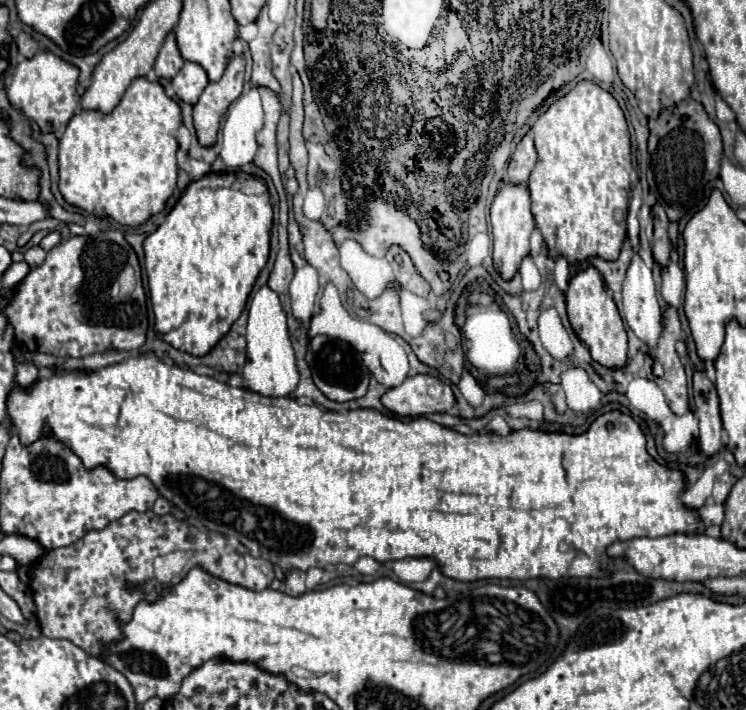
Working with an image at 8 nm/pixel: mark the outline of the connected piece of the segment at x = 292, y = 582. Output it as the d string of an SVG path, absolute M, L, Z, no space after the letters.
M300 570L290 572L290 574L286 576L286 582L284 582L284 592L286 592L288 596L302 596L302 594L306 592L304 578L306 578L306 574L300 572Z

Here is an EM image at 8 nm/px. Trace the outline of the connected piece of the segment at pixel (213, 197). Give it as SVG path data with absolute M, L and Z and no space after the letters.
M210 172L182 192L156 232L144 240L146 274L156 316L156 332L168 344L194 356L204 356L238 320L258 272L268 260L272 206L266 182L242 172Z

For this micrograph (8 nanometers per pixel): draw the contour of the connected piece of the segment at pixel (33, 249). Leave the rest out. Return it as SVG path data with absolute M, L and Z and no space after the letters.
M30 246L26 252L24 252L24 260L30 264L30 266L40 266L46 258L46 252L40 248L40 246Z

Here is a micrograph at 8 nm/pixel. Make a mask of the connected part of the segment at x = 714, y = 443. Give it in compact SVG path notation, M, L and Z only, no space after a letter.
M694 372L694 404L700 422L700 448L706 456L716 454L724 446L724 432L720 420L720 406L716 386L708 380L706 372Z

